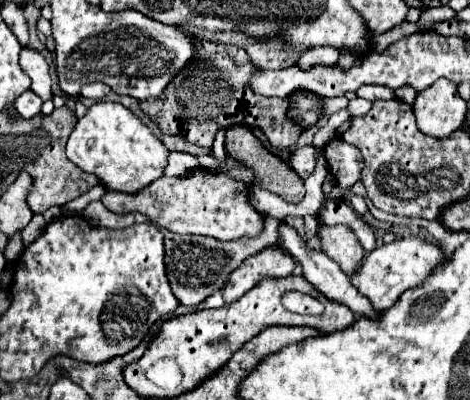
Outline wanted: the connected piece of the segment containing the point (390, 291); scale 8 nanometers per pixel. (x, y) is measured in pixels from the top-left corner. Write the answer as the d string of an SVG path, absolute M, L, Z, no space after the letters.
M413 235L401 237L401 239L395 239L393 243L387 243L367 253L351 281L373 303L377 311L387 311L407 289L421 285L437 265L447 261L449 261L449 255L437 243L431 243Z

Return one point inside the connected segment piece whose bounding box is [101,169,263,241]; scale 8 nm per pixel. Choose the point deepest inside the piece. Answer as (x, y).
(202, 203)

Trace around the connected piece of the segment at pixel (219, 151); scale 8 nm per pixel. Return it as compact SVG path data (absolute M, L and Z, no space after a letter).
M221 129L219 133L217 133L217 139L215 139L215 143L213 143L213 149L211 149L211 155L219 161L219 163L223 163L225 161L225 147L223 147L223 143L225 143L225 133L227 133L227 129Z

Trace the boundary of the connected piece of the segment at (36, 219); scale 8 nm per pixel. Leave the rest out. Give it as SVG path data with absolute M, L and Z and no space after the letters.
M33 215L33 219L29 221L29 225L21 231L21 235L23 235L23 245L29 245L31 241L35 241L41 233L43 233L43 229L45 229L45 219L43 219L43 215Z

